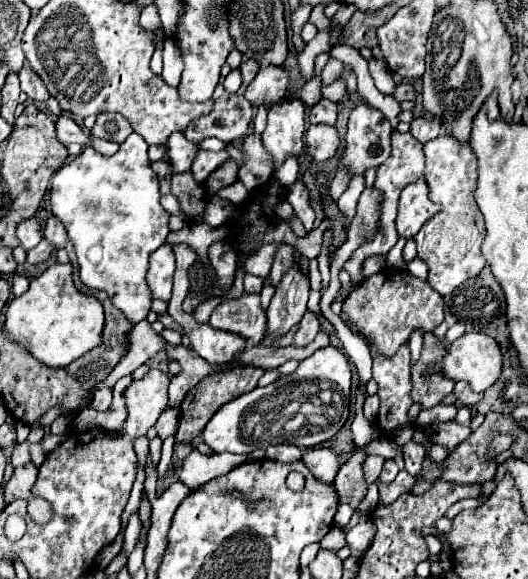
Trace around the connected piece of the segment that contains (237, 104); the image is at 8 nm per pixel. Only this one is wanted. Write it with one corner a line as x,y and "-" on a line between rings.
225,91
221,101
215,101
213,111
197,117
187,125
185,137
193,143
205,137
217,137
221,141
235,141
247,135
247,127
253,117
253,105
239,93

